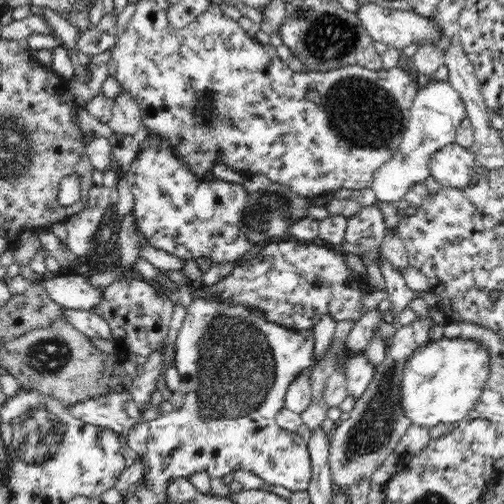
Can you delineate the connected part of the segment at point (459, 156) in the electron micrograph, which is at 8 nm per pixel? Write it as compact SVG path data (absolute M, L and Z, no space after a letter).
M454 142L433 154L429 169L442 187L463 189L472 182L474 166L473 151Z

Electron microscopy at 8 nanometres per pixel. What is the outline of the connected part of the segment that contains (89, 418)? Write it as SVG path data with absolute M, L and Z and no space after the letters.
M116 392L106 396L102 395L88 398L88 400L80 402L80 404L69 406L68 410L72 413L72 416L79 418L85 423L110 430L125 442L128 434L130 434L130 430L132 430L136 424L142 424L142 422L144 422L142 414L144 414L146 407L143 404L137 403L129 393Z

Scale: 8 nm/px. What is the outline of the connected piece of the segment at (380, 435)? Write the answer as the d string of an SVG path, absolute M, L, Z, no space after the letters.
M416 319L408 326L398 326L395 333L390 338L390 346L385 350L385 357L381 363L375 366L376 372L368 384L368 388L362 392L349 411L350 417L345 420L338 420L332 428L329 437L329 455L327 456L327 465L331 476L331 485L335 492L338 490L348 490L350 486L358 484L364 478L370 478L376 468L384 464L384 460L389 454L394 452L396 445L411 425L411 421L406 418L406 413L402 409L400 402L402 376L401 370L404 368L410 355L419 347L424 346L430 339L428 338L428 327L434 323L428 319Z

